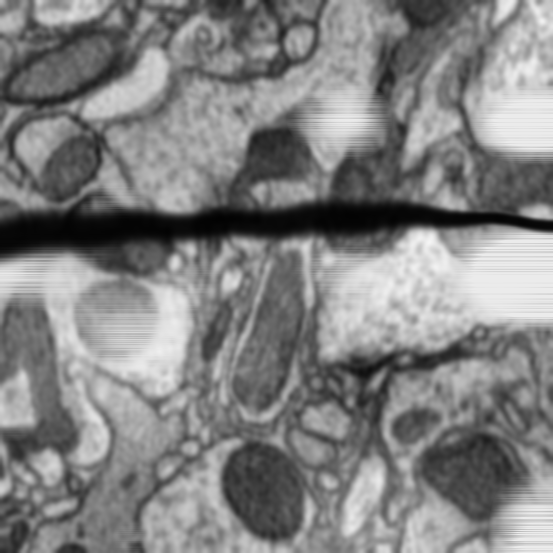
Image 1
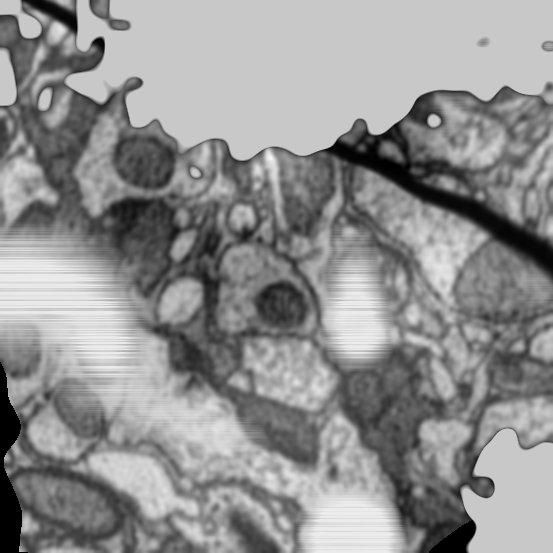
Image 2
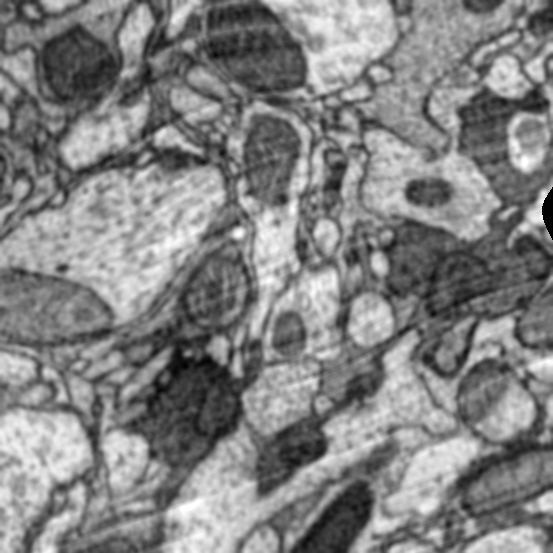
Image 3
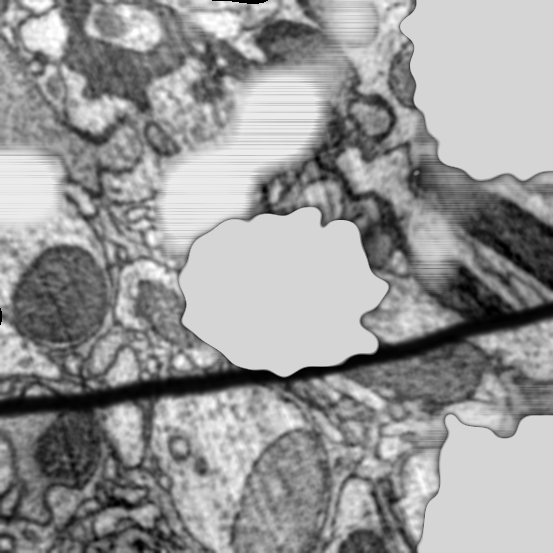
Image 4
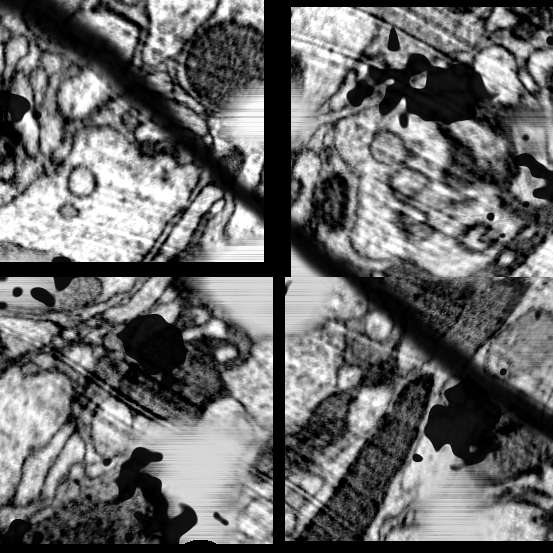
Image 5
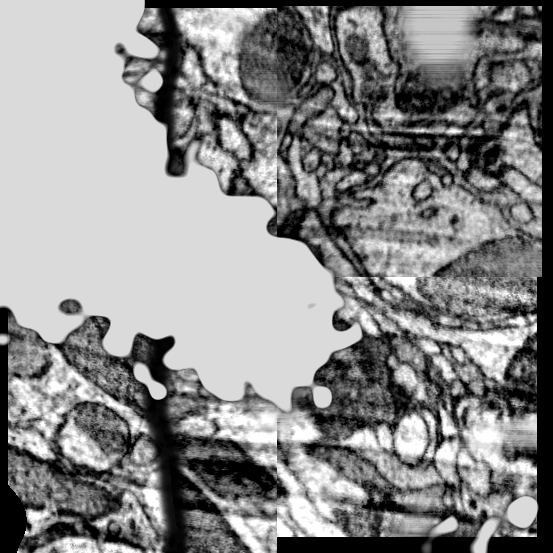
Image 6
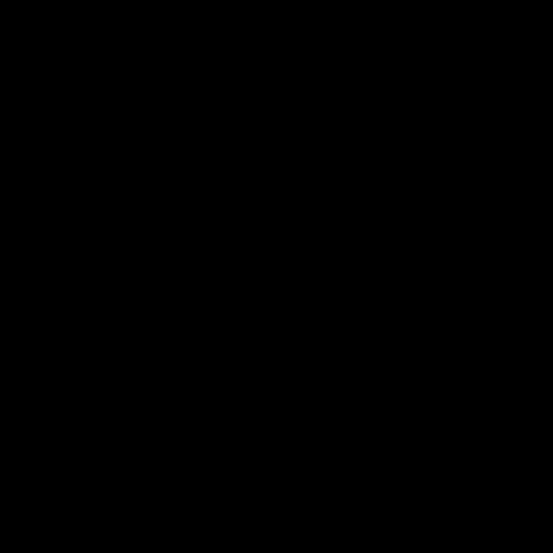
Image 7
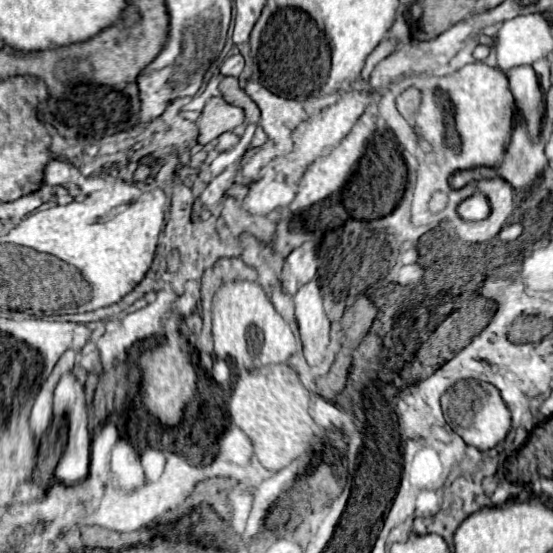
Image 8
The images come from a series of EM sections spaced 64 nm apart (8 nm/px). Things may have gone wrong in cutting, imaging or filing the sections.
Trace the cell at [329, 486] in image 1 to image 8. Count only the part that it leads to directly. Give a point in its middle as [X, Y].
[234, 65]

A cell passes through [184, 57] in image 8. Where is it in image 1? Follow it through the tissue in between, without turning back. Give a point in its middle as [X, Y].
[420, 403]

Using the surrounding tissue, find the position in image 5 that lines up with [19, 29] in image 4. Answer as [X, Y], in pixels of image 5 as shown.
[493, 49]

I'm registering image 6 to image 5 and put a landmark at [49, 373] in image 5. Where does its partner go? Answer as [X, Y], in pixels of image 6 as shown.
[472, 394]

